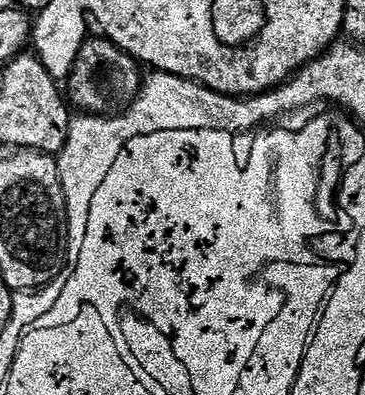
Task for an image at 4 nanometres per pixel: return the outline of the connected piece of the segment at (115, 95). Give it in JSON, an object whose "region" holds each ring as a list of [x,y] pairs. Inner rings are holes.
{"region":[[[99,35],[93,39],[87,40],[82,46],[78,61],[75,62],[72,70],[72,80],[74,79],[72,105],[75,110],[78,108],[78,111],[86,115],[101,114],[109,110],[106,109],[109,105],[125,106],[128,99],[138,96],[144,80],[139,62],[129,57],[119,45],[114,45]]]}

